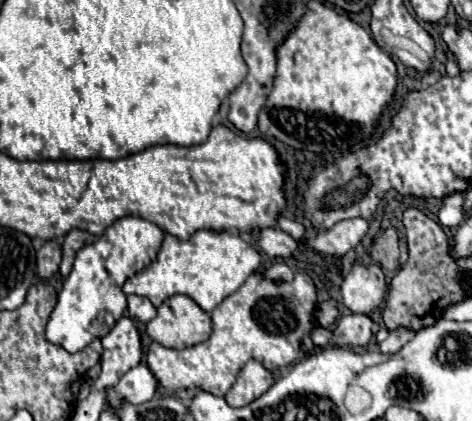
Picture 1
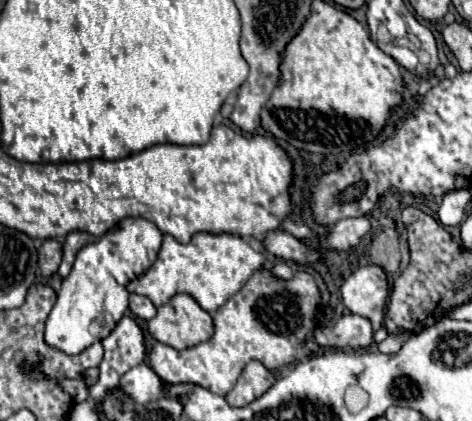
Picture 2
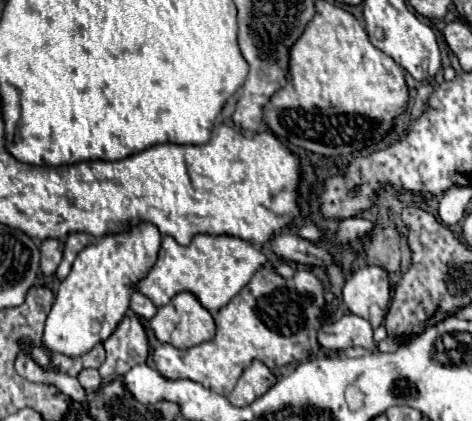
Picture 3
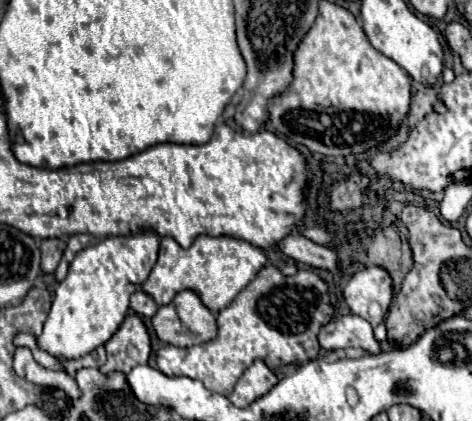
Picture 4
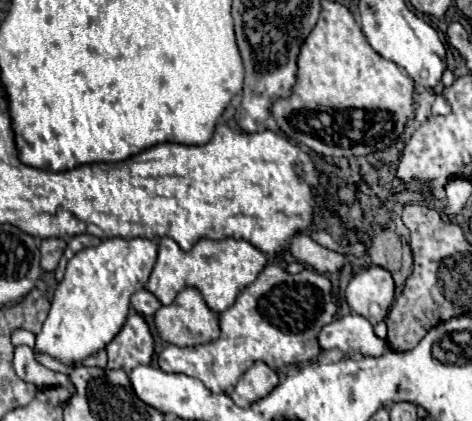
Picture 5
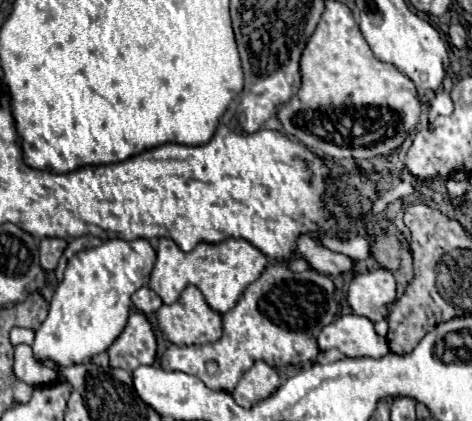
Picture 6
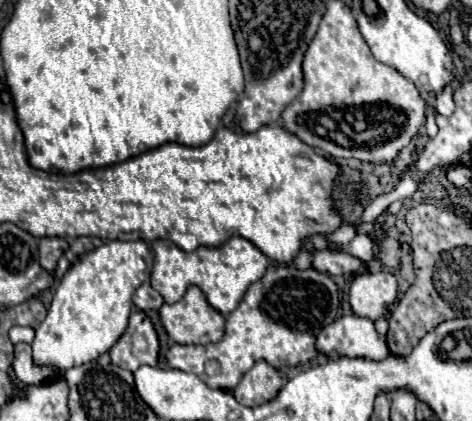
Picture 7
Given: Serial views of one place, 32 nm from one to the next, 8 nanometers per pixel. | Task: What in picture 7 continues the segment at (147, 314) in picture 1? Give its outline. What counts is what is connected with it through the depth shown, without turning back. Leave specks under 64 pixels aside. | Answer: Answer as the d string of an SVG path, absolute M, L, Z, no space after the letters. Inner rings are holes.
M144 282L144 284L134 292L134 304L136 304L140 310L148 312L148 310L158 310L158 308L164 304L164 298L162 298L148 282Z

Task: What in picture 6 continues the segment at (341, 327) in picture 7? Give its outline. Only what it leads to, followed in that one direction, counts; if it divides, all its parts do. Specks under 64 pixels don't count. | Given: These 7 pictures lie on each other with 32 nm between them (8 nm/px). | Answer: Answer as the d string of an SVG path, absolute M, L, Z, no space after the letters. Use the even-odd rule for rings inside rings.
M348 314L338 318L336 322L322 328L318 336L320 350L338 348L344 356L368 356L368 358L382 358L386 356L388 344L386 338L374 332L374 324L368 318Z

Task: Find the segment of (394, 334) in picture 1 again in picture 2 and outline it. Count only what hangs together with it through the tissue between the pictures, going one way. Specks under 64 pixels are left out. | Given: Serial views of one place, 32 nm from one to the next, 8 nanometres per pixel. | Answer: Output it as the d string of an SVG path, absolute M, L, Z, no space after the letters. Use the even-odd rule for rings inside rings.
M398 332L398 334L390 334L384 342L378 344L378 350L380 352L398 352L400 346L410 338L408 332Z

